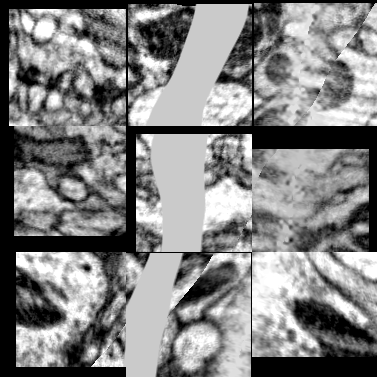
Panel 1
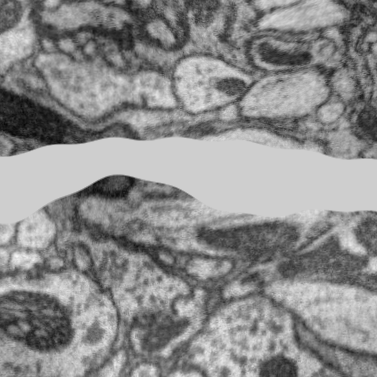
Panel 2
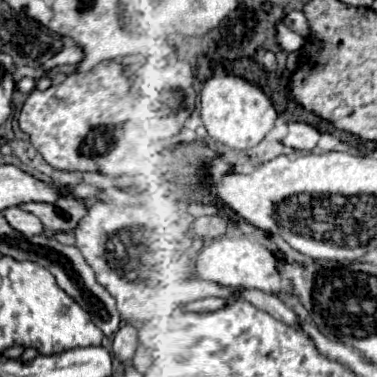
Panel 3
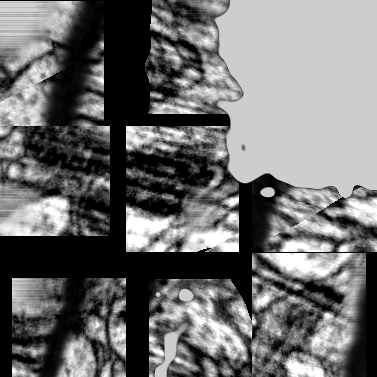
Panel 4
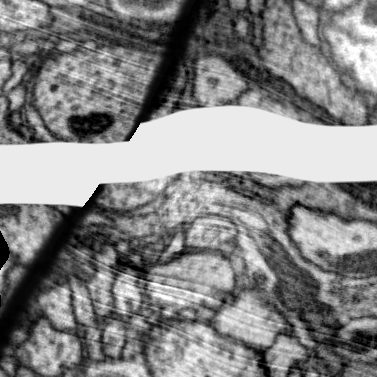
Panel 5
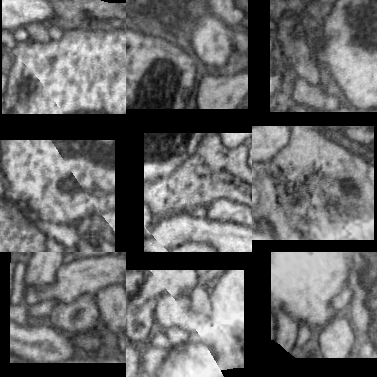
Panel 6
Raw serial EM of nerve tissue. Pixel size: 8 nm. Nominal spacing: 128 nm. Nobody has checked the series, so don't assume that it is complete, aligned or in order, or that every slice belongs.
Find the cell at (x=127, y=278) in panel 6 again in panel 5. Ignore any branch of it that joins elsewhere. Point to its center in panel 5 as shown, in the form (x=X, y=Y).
(x=129, y=298)

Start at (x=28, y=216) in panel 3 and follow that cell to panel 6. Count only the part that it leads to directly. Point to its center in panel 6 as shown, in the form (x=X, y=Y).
(x=46, y=259)

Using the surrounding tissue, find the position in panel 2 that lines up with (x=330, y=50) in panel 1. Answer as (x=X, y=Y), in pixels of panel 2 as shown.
(x=330, y=20)

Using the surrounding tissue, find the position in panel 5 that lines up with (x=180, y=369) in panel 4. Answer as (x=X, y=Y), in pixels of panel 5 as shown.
(x=21, y=370)

